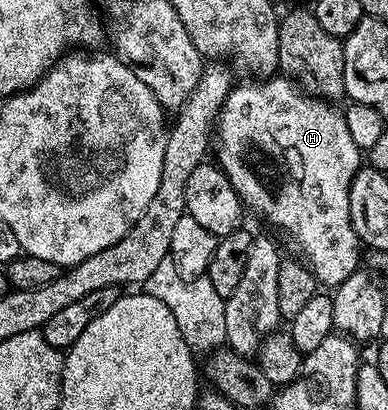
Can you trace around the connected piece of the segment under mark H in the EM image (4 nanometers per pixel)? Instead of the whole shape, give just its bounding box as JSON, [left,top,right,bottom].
[214,77,362,289]

